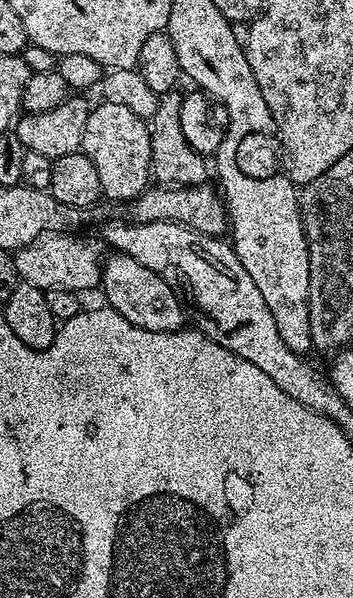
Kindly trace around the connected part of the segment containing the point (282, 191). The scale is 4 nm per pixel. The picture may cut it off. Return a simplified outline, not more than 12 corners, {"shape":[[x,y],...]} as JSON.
{"shape":[[225,136],[230,244],[278,335],[313,347],[297,186],[248,181]]}

